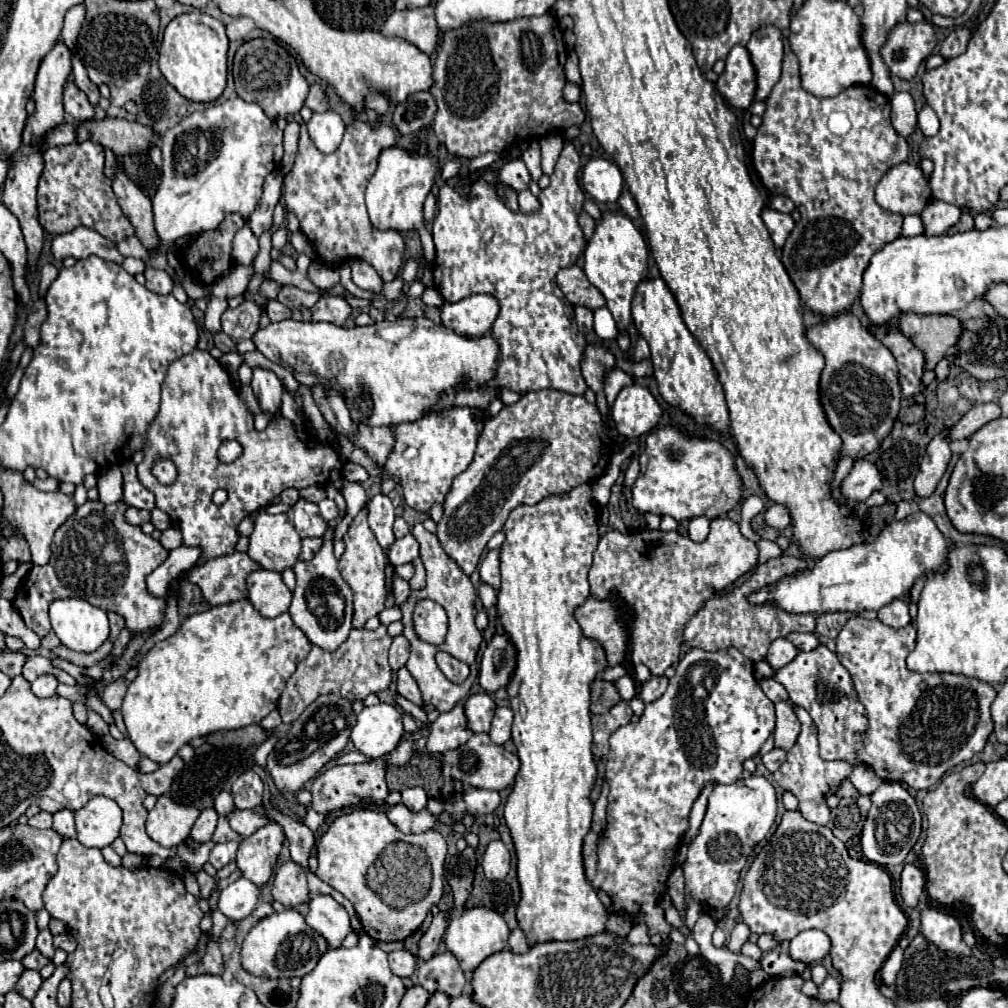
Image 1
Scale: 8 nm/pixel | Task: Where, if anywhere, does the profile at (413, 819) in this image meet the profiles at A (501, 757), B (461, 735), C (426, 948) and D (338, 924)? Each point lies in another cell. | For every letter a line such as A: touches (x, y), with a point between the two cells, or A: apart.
A: apart
B: apart
C: apart
D: apart

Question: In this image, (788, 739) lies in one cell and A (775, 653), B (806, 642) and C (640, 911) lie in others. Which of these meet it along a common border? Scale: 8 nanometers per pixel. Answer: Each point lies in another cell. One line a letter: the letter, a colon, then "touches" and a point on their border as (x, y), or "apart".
A: apart
B: apart
C: touches (775, 717)

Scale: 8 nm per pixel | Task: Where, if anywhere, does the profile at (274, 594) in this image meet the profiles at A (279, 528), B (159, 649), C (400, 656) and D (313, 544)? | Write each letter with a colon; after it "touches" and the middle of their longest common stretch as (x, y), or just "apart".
A: touches (271, 570)
B: touches (261, 614)
C: apart
D: apart

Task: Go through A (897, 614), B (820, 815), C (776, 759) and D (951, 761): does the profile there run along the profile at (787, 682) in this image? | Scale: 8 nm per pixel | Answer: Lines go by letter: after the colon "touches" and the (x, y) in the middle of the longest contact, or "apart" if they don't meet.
A: apart
B: touches (818, 740)
C: apart
D: touches (859, 702)

